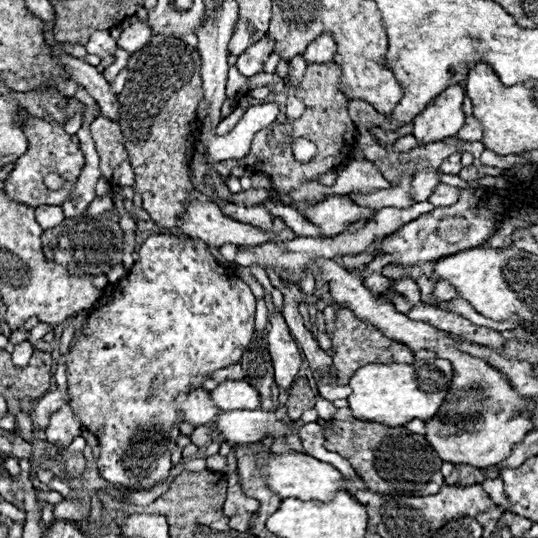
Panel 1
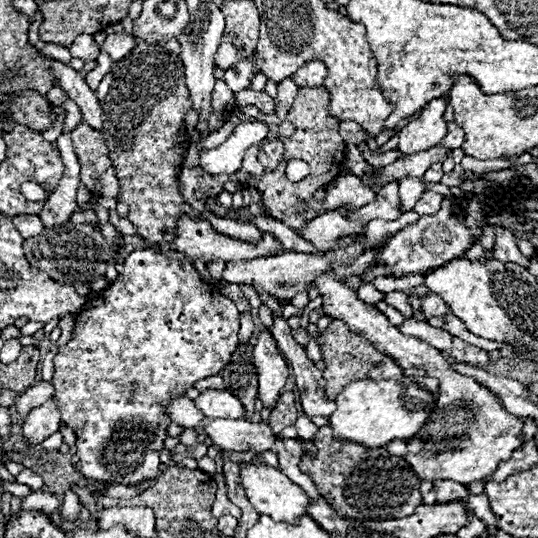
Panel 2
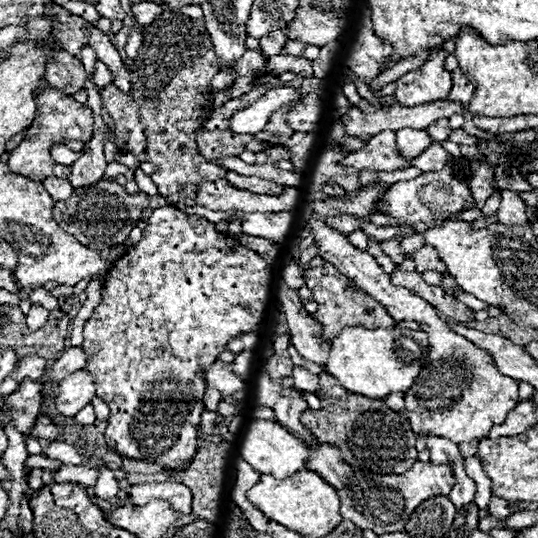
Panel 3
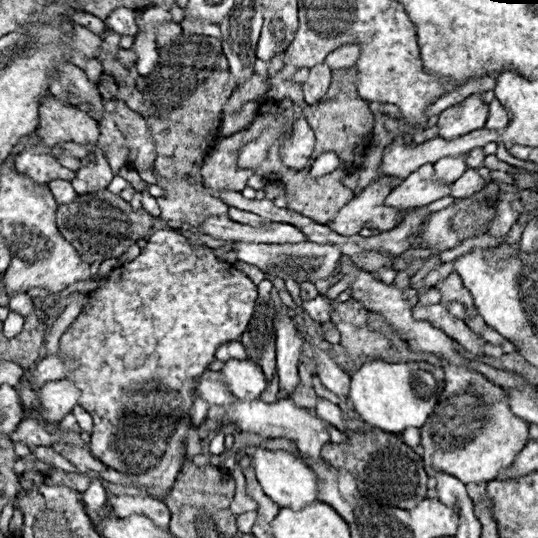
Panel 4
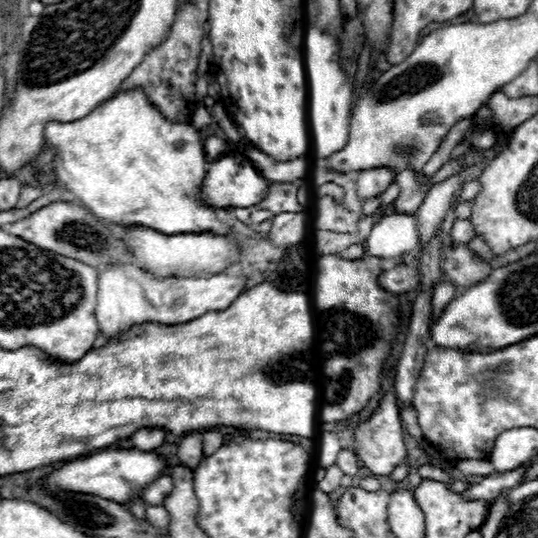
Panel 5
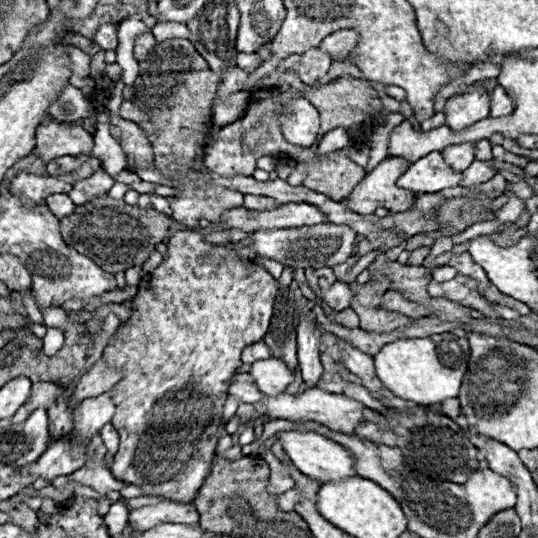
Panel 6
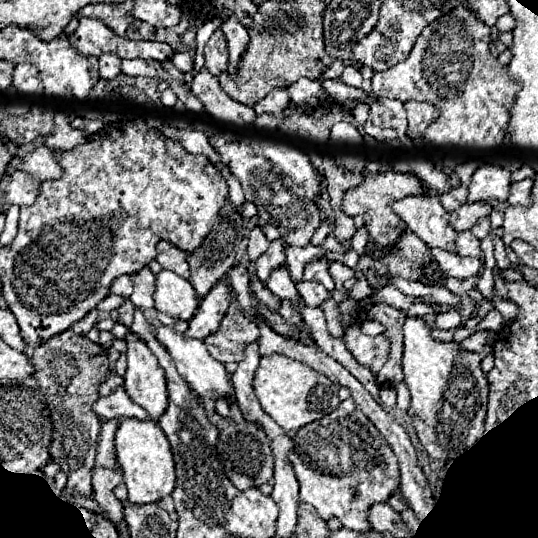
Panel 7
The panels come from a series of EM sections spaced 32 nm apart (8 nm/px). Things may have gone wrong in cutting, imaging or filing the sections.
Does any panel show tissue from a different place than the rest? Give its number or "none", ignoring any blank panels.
5

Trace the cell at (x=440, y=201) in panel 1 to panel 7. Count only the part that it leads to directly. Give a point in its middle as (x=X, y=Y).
(x=468, y=245)

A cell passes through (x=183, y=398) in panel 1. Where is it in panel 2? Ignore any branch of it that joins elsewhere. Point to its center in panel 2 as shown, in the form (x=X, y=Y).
(x=183, y=411)

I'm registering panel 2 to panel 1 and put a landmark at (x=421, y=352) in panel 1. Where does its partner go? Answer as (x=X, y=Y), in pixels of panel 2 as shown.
(x=411, y=369)

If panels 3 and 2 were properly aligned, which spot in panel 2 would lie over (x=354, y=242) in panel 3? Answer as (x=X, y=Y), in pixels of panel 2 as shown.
(x=364, y=297)

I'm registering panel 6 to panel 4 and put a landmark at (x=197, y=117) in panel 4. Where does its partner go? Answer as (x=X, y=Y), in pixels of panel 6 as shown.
(x=186, y=114)

